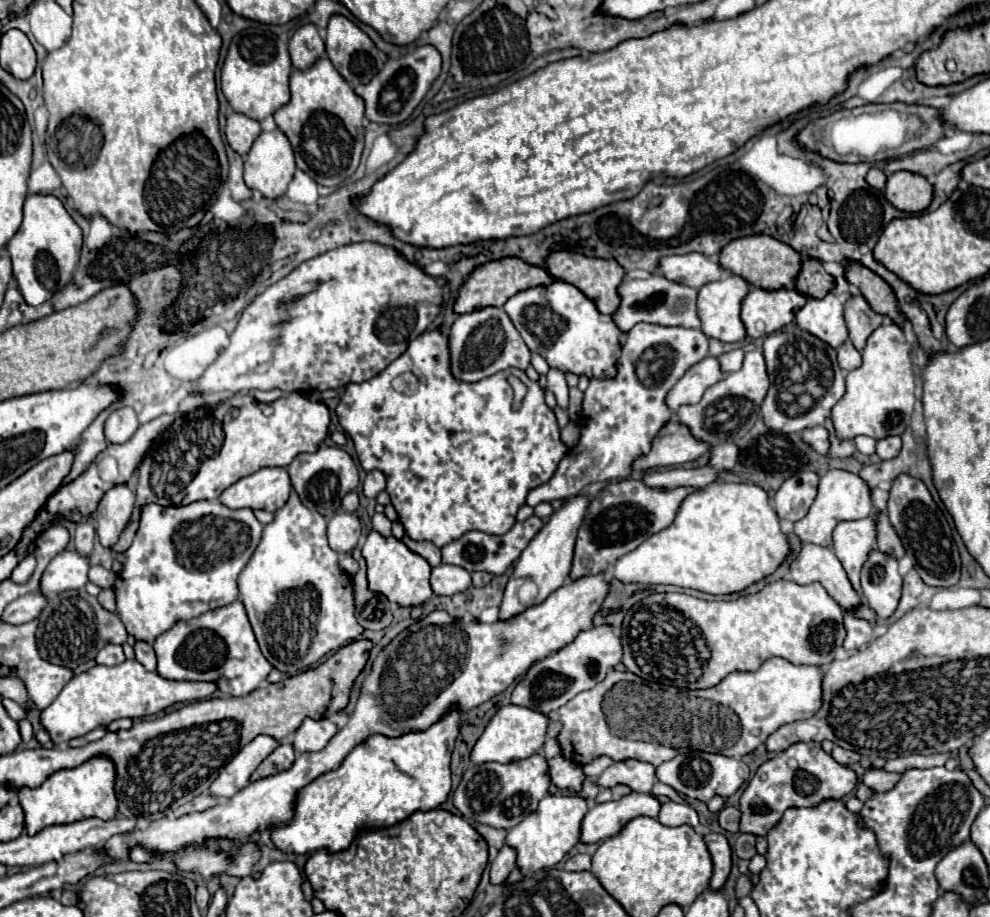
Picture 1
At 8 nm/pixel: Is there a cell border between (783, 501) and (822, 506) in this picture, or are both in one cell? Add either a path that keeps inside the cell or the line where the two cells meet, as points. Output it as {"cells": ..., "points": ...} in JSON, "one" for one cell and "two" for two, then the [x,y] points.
{"cells":"two","points":[[791,525],[794,525],[799,519],[807,515],[808,508],[812,505],[812,500],[815,500],[820,476]]}

